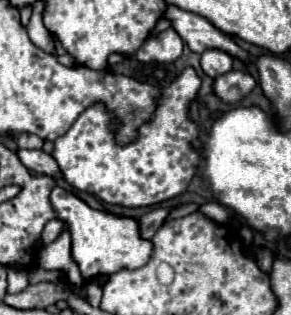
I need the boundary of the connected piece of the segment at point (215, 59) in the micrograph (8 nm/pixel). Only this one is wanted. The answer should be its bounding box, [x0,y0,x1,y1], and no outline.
[200,50,232,78]

